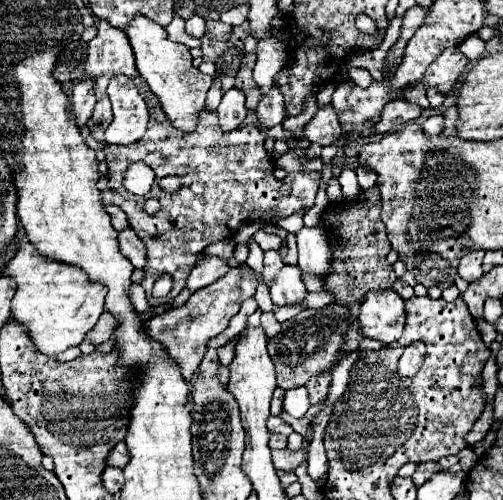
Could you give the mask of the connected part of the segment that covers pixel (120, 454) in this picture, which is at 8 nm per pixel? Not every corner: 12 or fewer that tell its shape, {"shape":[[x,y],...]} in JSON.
{"shape":[[119,441],[107,463],[123,469],[129,461],[125,443]]}

